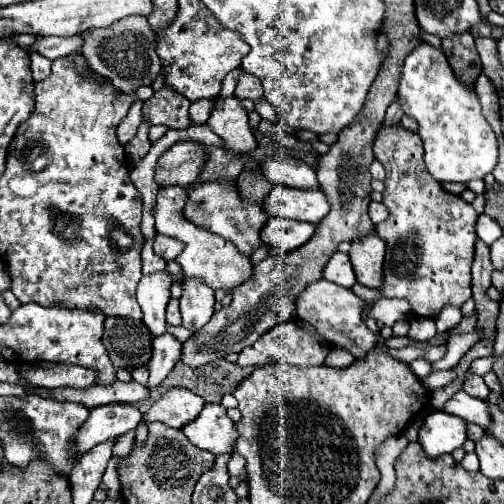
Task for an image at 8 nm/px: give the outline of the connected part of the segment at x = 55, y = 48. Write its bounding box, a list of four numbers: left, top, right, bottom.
[33,35,83,59]

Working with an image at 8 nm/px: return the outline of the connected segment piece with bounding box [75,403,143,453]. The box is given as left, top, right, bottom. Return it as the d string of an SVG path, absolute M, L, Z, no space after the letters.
M115 403L111 407L93 407L89 419L75 435L75 451L85 453L95 443L103 443L115 435L123 435L137 427L141 421L141 411L131 407L131 403Z

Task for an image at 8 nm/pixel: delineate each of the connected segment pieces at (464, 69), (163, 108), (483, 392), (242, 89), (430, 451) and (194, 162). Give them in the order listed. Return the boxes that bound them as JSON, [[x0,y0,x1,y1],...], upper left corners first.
[[443,31,481,87],[141,87,193,129],[463,375,491,401],[235,73,263,99],[419,411,467,459],[155,141,203,187]]

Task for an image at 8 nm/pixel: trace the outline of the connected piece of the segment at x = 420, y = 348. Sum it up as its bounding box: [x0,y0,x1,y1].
[391,345,427,363]

